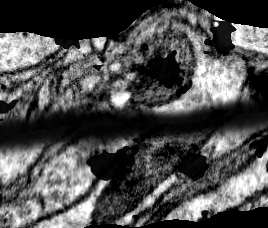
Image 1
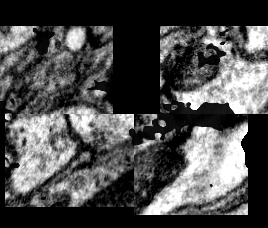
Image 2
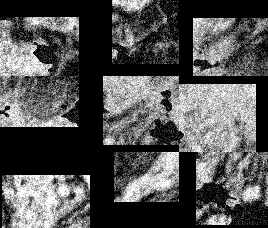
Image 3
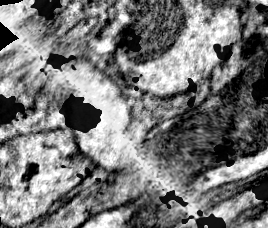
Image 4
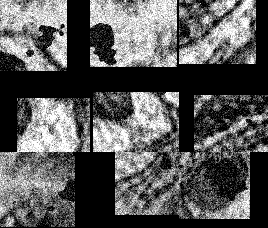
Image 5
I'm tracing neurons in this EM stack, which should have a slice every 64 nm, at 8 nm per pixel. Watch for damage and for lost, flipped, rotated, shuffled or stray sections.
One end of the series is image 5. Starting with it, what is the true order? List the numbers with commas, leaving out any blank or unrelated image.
5, 4, 1, 3, 2

